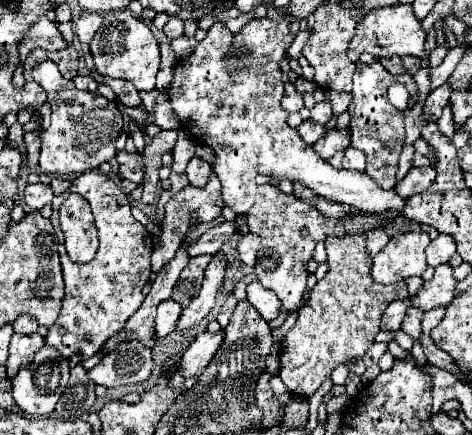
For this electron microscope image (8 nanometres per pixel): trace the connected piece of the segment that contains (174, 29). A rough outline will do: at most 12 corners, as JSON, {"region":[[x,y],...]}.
{"region":[[171,17],[163,27],[169,39],[183,35],[183,21]]}

